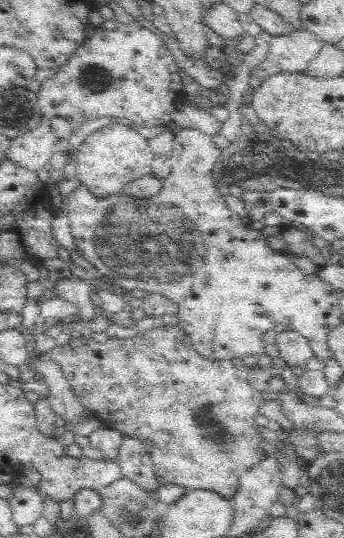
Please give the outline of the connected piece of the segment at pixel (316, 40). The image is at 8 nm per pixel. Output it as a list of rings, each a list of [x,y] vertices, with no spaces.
[[[292,30],[288,35],[272,36],[268,53],[262,54],[261,61],[252,69],[248,79],[247,92],[260,89],[269,78],[281,73],[300,73],[314,61],[320,50],[328,43],[310,30]]]

